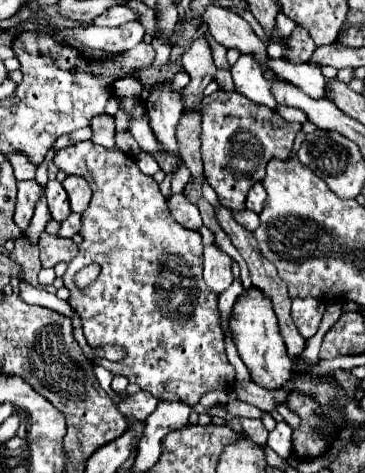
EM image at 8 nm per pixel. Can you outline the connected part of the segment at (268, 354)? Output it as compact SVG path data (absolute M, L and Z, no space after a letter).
M251 287L237 297L231 311L231 333L233 333L233 343L239 351L239 357L243 359L243 363L251 371L253 381L259 387L269 391L279 389L293 375L293 361L289 359L285 351L285 343L279 335L279 323L273 311L273 303L271 299L265 297L265 293L261 293L261 289Z

